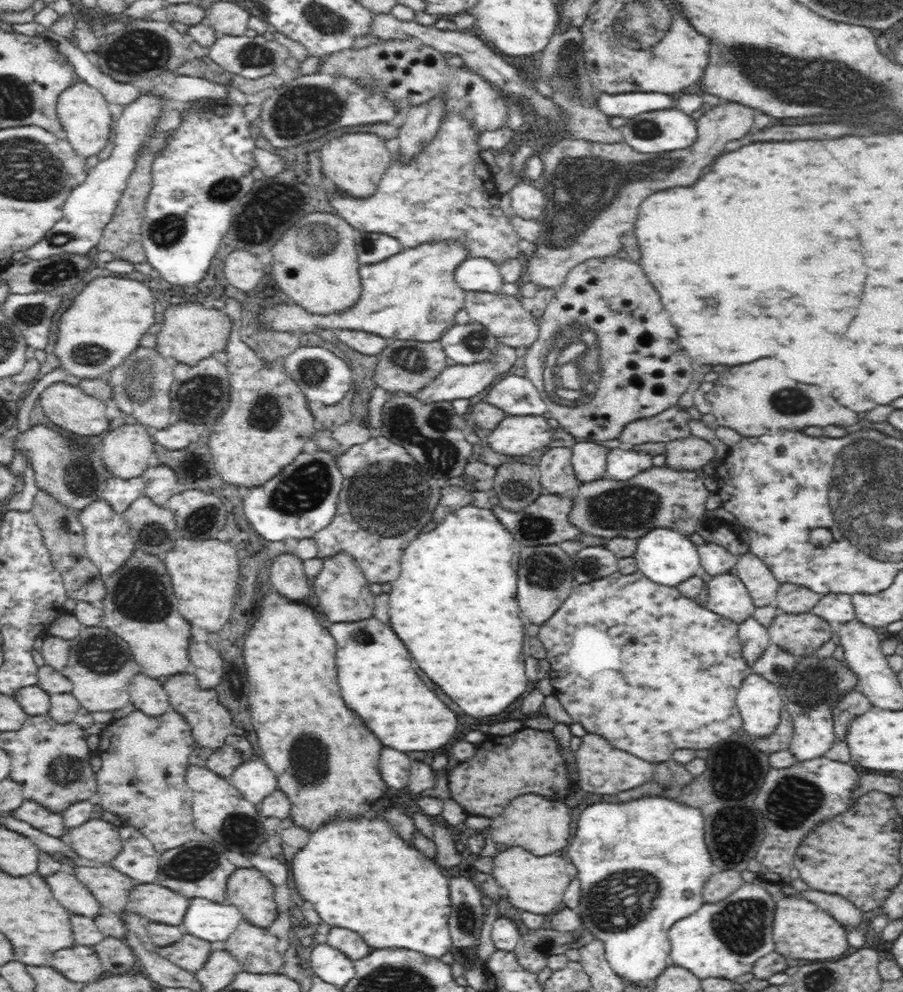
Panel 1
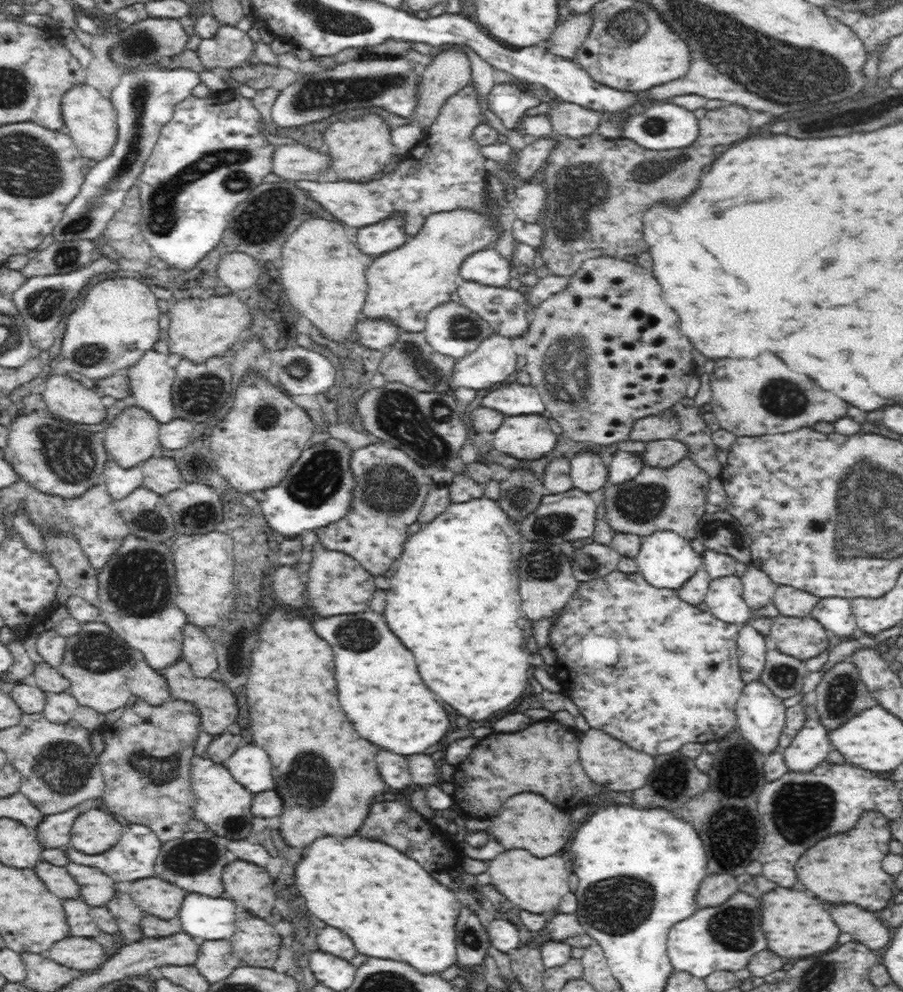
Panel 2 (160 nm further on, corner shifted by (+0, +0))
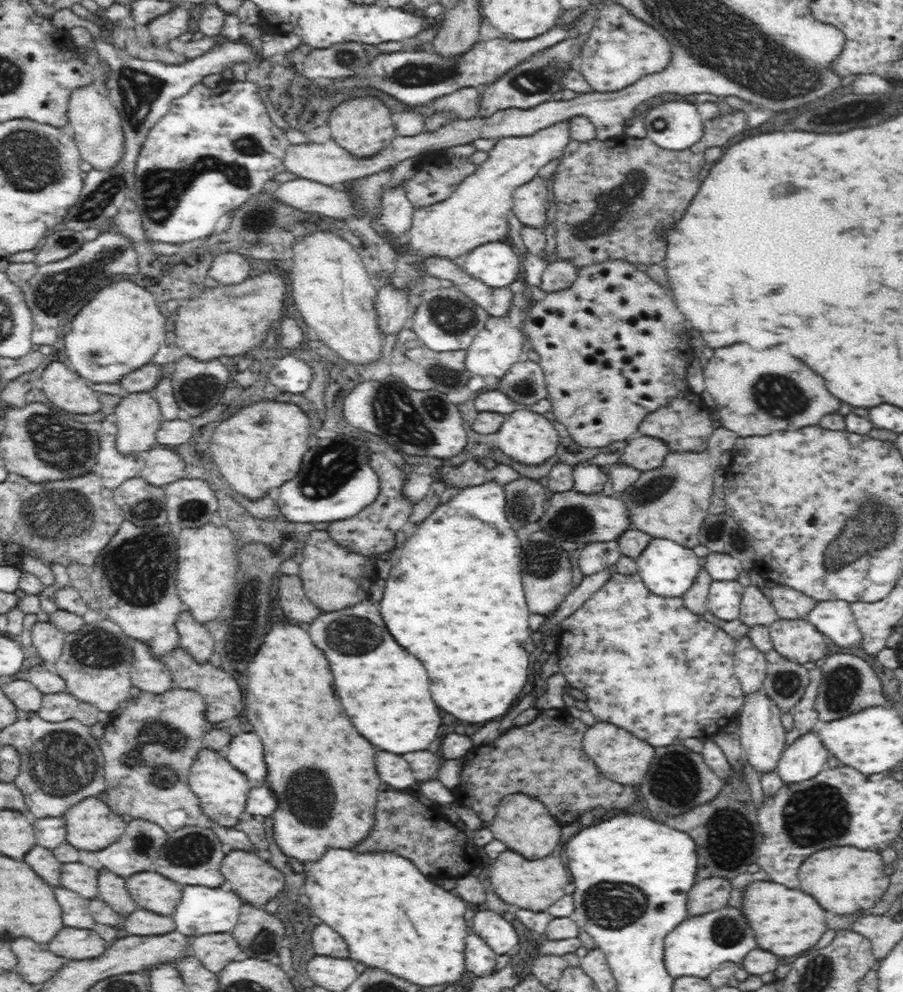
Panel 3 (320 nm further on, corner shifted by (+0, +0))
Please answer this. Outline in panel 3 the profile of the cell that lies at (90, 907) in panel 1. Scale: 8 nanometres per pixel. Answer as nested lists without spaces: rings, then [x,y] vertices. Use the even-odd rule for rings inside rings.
[[[36,845],[26,854],[24,861],[33,868],[38,876],[42,877],[48,886],[62,887],[61,874],[64,864],[53,855],[52,850]]]

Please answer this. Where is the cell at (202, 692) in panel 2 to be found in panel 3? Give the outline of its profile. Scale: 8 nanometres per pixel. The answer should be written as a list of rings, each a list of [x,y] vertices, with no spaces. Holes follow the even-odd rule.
[[[178,648],[163,659],[163,663],[170,671],[174,686],[182,690],[197,692],[205,702],[205,717],[211,724],[217,722],[236,721],[242,714],[242,696],[238,684],[232,680],[232,676],[220,667],[214,667],[210,662],[198,664],[186,650]]]

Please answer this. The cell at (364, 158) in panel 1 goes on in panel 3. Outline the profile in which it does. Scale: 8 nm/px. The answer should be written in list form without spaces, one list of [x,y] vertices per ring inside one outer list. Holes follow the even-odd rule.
[[[362,96],[342,102],[330,112],[328,124],[333,141],[350,153],[352,159],[374,159],[397,137],[391,112],[374,96]]]

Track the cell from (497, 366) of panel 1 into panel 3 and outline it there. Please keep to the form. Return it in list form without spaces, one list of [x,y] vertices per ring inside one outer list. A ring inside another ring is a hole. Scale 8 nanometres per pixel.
[[[509,316],[504,318],[488,318],[486,328],[478,332],[472,344],[466,349],[464,366],[471,376],[482,376],[482,378],[500,378],[506,376],[506,372],[519,362],[518,356],[522,352],[522,346],[526,341],[525,335],[520,327],[516,328],[510,324]]]

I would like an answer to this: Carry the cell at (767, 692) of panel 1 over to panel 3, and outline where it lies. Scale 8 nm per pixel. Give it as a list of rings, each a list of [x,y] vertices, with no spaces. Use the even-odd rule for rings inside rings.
[[[762,689],[744,695],[739,719],[739,738],[743,754],[754,770],[759,773],[777,769],[782,751],[786,748],[786,729],[782,725],[782,709]]]

